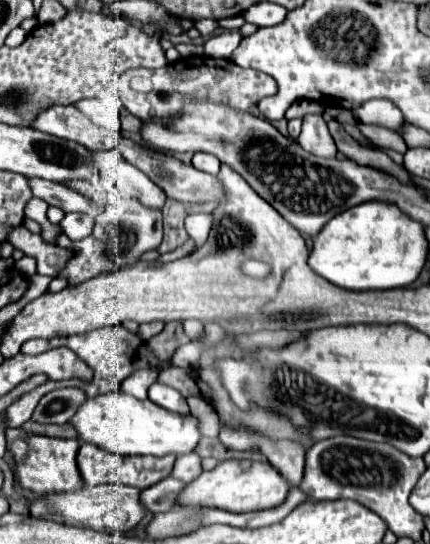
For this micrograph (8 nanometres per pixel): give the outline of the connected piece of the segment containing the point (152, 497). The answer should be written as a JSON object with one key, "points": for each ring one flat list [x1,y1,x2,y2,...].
{"points":[[162,479,160,483,144,489,140,493,140,499,142,499,142,507,150,513,164,513,164,511,170,511,174,505,176,505,176,497,178,497,178,491,184,489,184,483,176,481,176,479]]}

